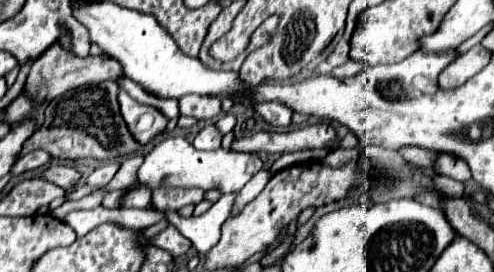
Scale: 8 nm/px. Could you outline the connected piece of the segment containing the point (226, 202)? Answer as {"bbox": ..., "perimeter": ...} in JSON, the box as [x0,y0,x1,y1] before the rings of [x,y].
{"bbox":[166,193,237,255],"perimeter":[[[237,193],[223,195],[204,215],[180,217],[178,213],[172,213],[172,211],[166,211],[166,215],[168,215],[168,221],[176,225],[184,237],[190,239],[197,252],[204,255],[218,243],[220,225],[229,217],[236,196]]]}

